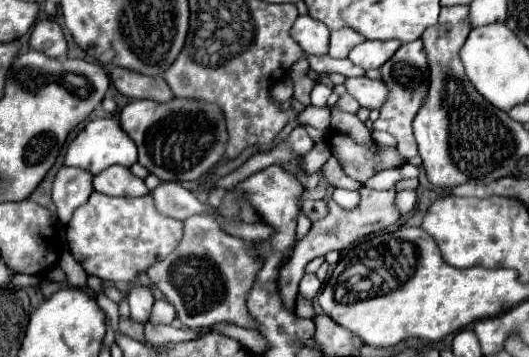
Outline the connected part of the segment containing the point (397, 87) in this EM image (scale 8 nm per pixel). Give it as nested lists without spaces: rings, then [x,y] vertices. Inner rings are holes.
[[[422,39],[412,41],[402,45],[382,67],[382,81],[388,85],[388,99],[380,107],[380,117],[374,121],[376,131],[388,131],[398,139],[398,151],[410,159],[418,155],[418,145],[412,135],[412,121],[418,113],[418,109],[424,105],[426,95],[428,95],[428,85],[430,85],[430,69],[426,61],[426,51],[422,45]]]

